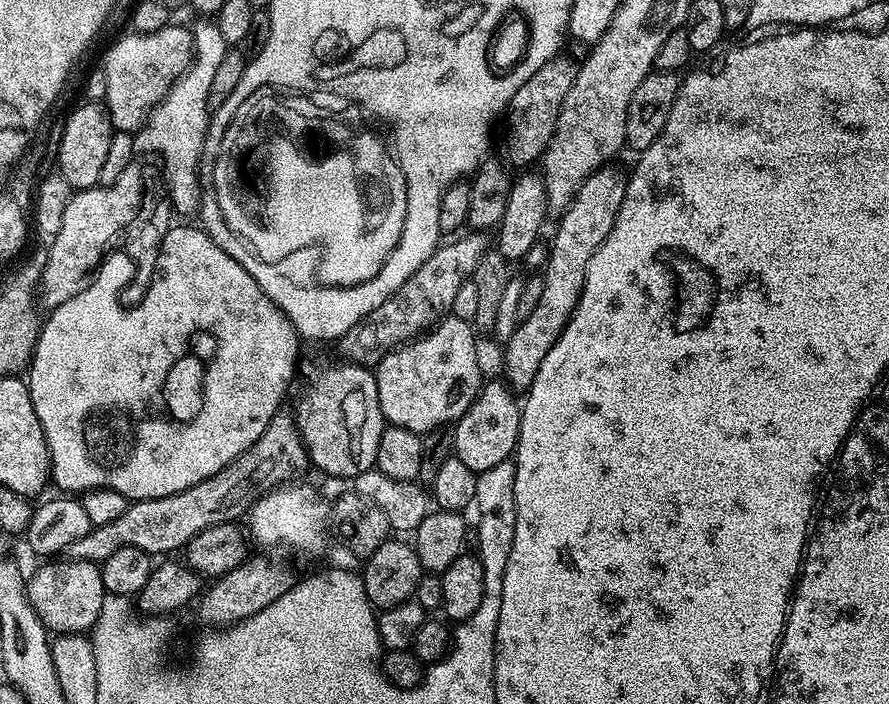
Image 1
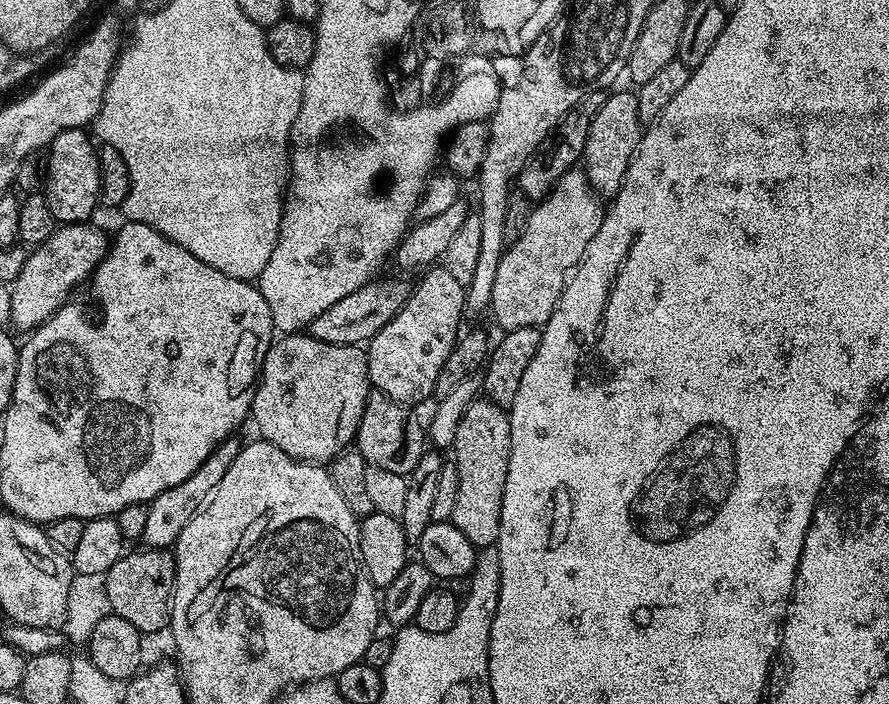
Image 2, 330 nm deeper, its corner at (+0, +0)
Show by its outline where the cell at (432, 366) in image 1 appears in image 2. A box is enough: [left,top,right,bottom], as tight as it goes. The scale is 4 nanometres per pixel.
[366,266,466,406]

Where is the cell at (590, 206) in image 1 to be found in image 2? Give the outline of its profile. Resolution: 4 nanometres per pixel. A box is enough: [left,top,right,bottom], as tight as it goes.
[582,90,642,198]

